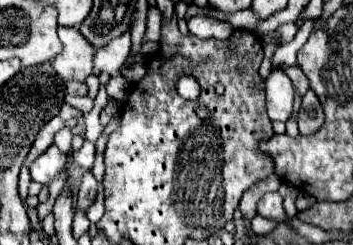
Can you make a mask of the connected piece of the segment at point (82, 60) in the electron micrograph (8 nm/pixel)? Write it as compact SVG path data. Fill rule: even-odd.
M58 27L58 37L64 45L62 53L52 61L52 67L64 81L78 79L84 81L94 69L94 55L96 49L84 41L78 29L72 27Z

